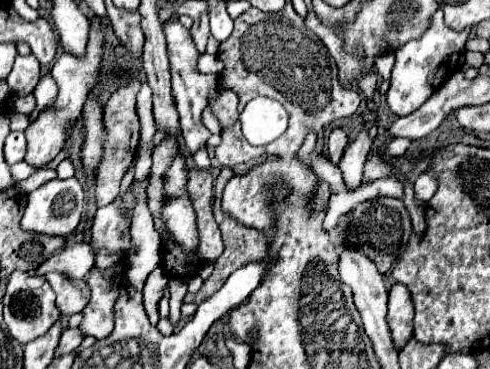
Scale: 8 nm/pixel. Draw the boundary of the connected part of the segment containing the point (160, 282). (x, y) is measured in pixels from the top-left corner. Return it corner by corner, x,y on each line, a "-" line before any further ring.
157,267
149,277
147,277
147,283
145,283
145,289
143,289
143,305
145,305
145,311
147,311
147,317
149,317
149,323
151,325
157,325
159,321
159,311
157,311
157,301
161,299
163,295
163,287
168,285
169,276
165,271
161,271
163,267

